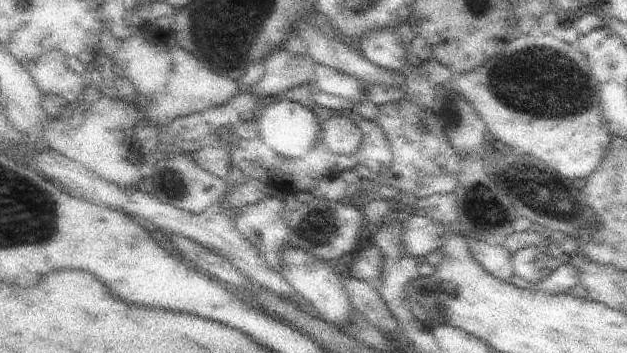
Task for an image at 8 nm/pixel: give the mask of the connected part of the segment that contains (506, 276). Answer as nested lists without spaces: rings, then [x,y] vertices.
[[[468,240],[472,256],[483,269],[502,282],[512,282],[515,275],[513,254],[503,245],[491,245],[483,240]]]

